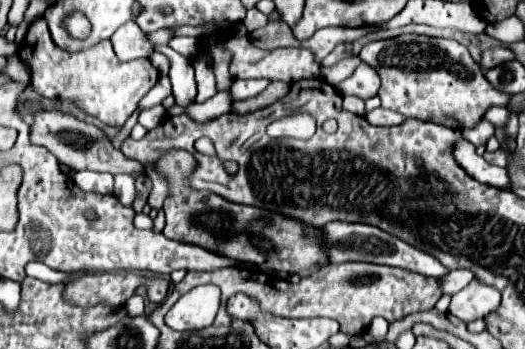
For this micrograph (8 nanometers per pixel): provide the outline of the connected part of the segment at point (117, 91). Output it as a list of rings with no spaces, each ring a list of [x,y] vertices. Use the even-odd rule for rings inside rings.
[[[37,19],[19,47],[19,55],[33,69],[33,89],[43,97],[65,97],[73,99],[89,115],[97,117],[105,125],[123,127],[131,113],[137,109],[141,97],[157,83],[159,71],[149,59],[135,59],[123,63],[117,59],[111,41],[101,41],[85,51],[67,53],[61,51],[49,31],[45,19]]]

